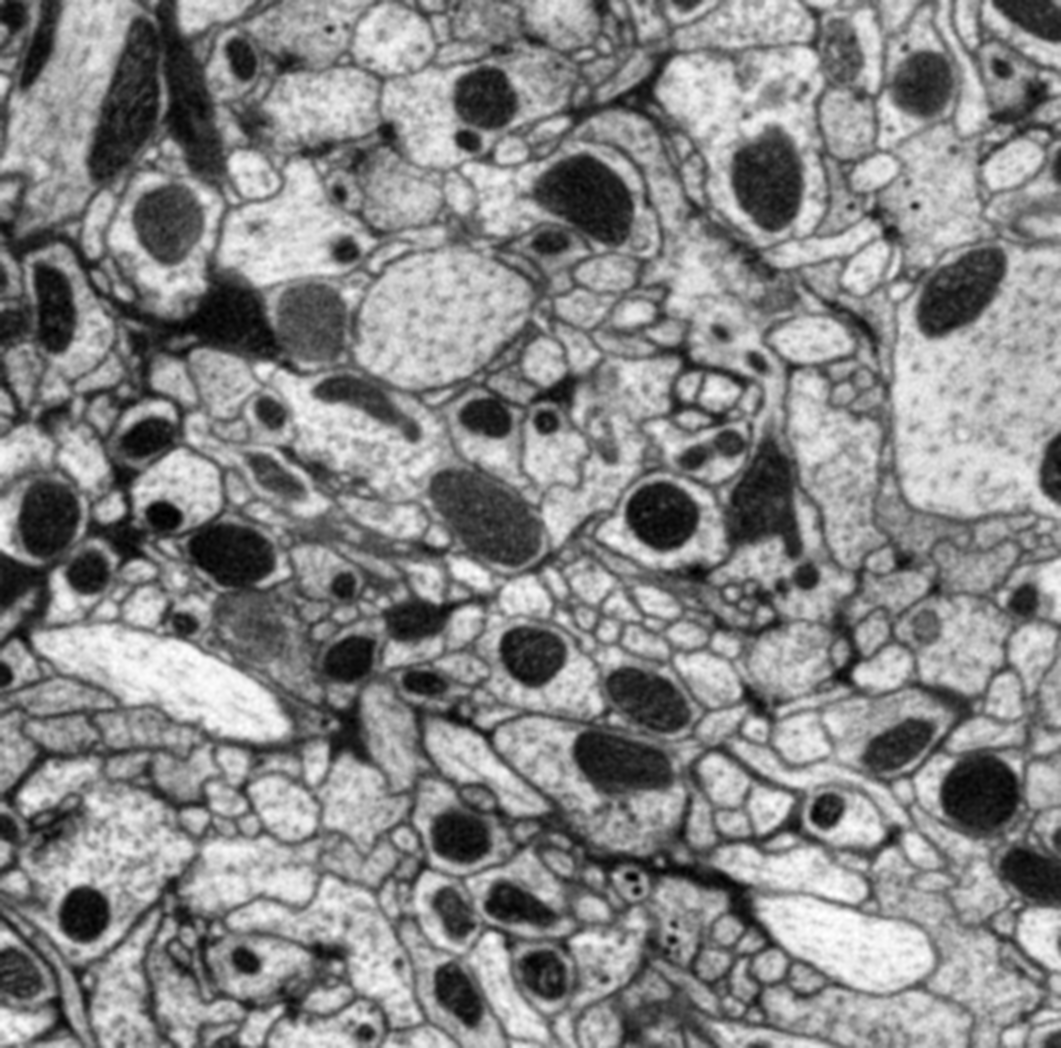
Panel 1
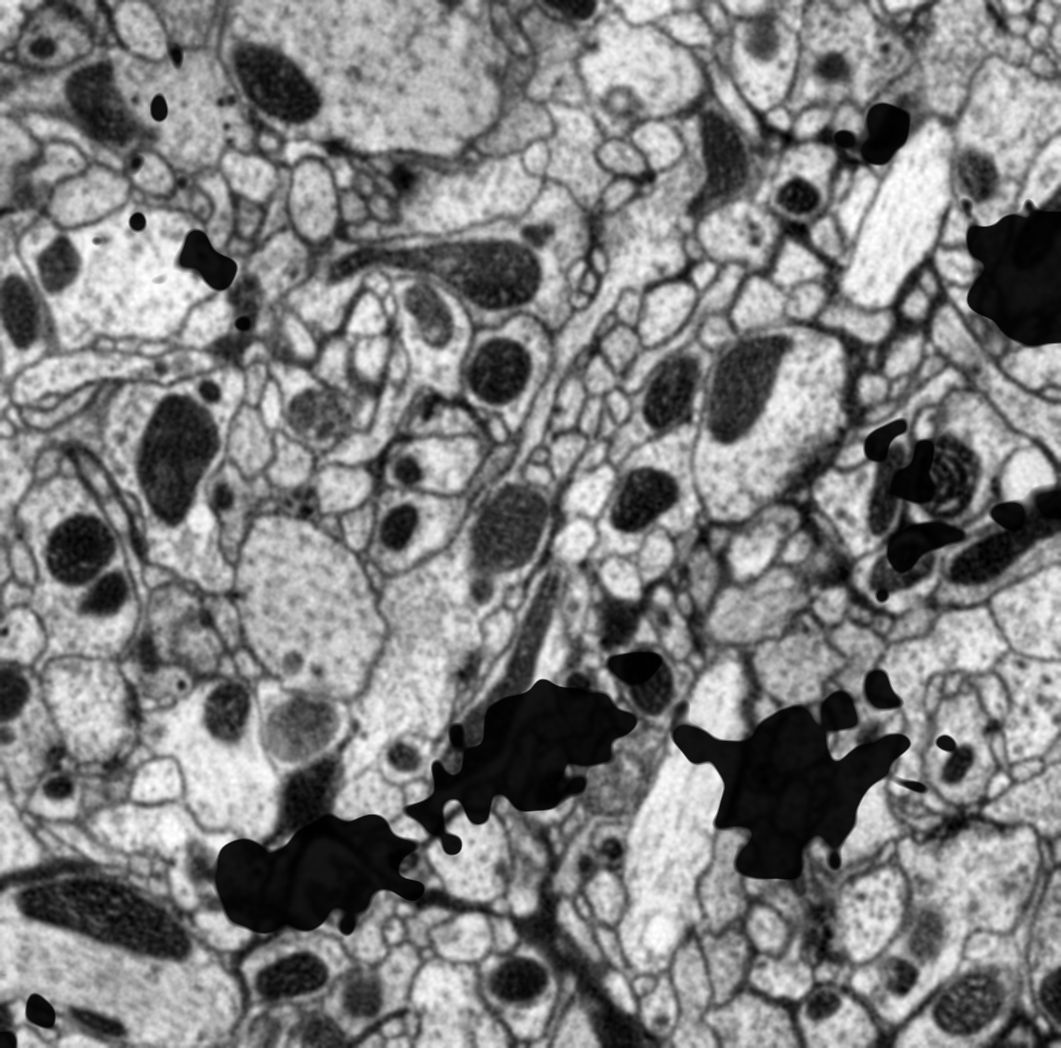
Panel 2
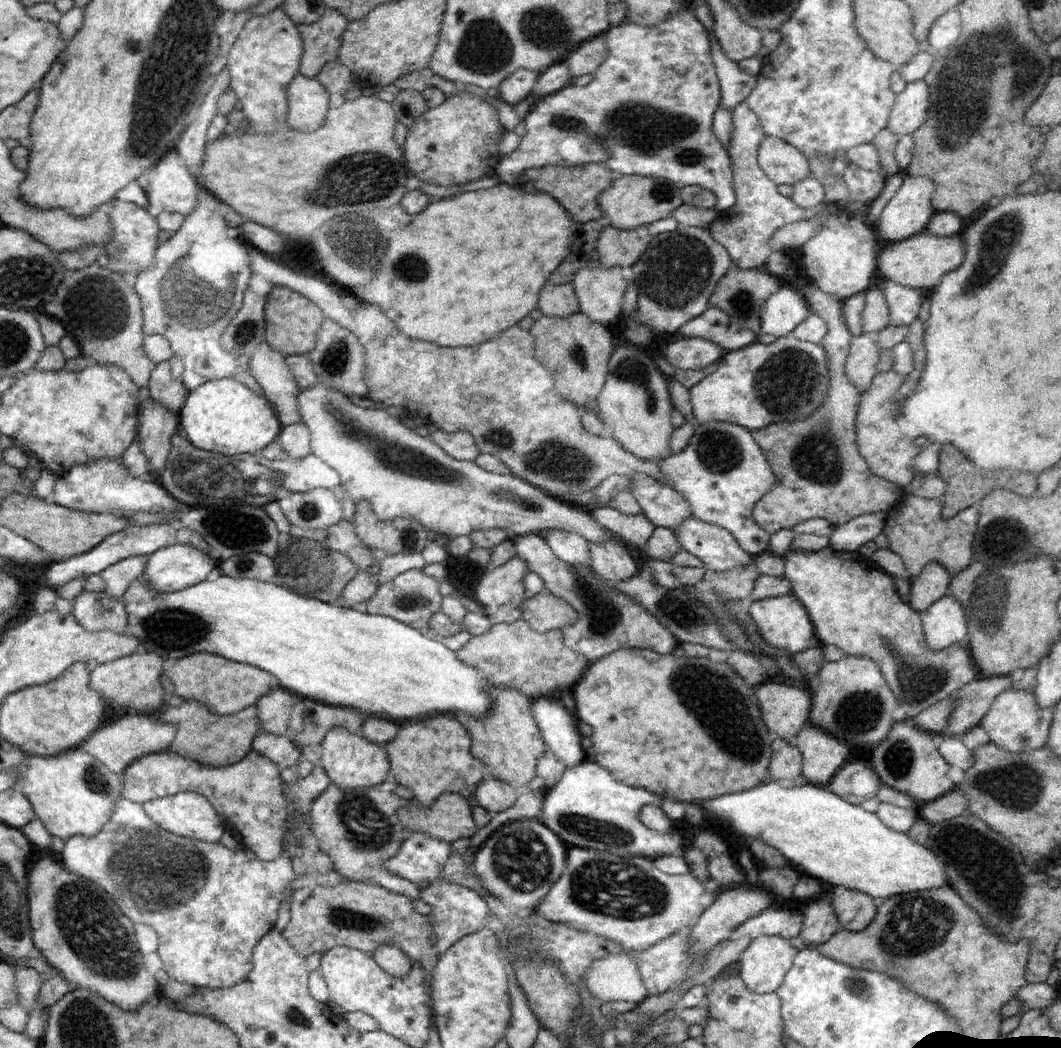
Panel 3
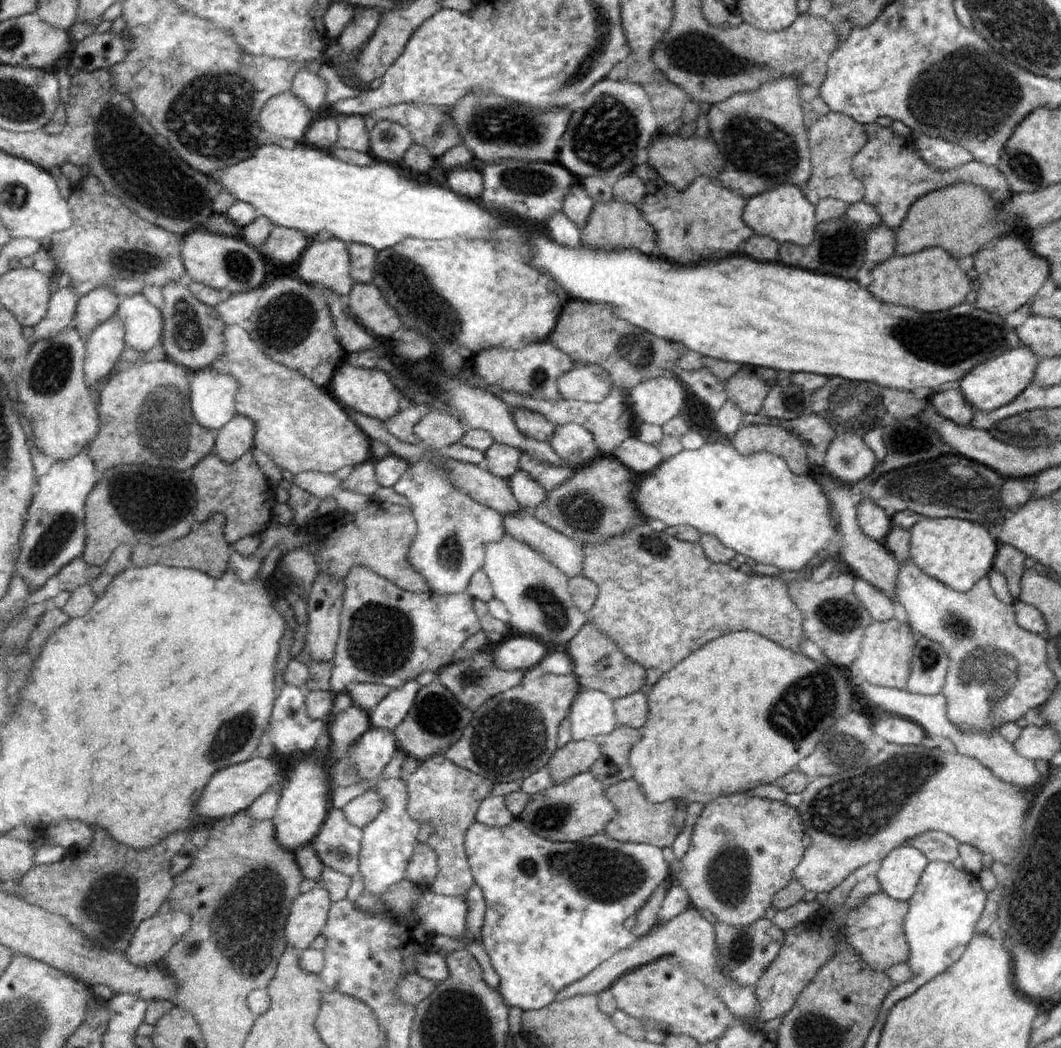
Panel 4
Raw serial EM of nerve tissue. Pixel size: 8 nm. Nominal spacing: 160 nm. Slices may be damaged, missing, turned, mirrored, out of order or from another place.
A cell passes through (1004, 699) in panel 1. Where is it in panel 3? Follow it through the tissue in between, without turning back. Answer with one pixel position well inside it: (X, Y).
(1055, 674)

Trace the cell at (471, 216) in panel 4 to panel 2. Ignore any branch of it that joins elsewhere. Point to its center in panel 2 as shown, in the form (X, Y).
(905, 222)

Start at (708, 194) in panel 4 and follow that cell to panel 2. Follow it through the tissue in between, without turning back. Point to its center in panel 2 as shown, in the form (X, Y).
(795, 668)

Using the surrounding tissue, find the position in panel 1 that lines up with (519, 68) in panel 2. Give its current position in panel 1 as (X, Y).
(960, 549)

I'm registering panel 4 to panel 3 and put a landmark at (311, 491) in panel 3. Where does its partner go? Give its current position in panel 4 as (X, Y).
(851, 489)

